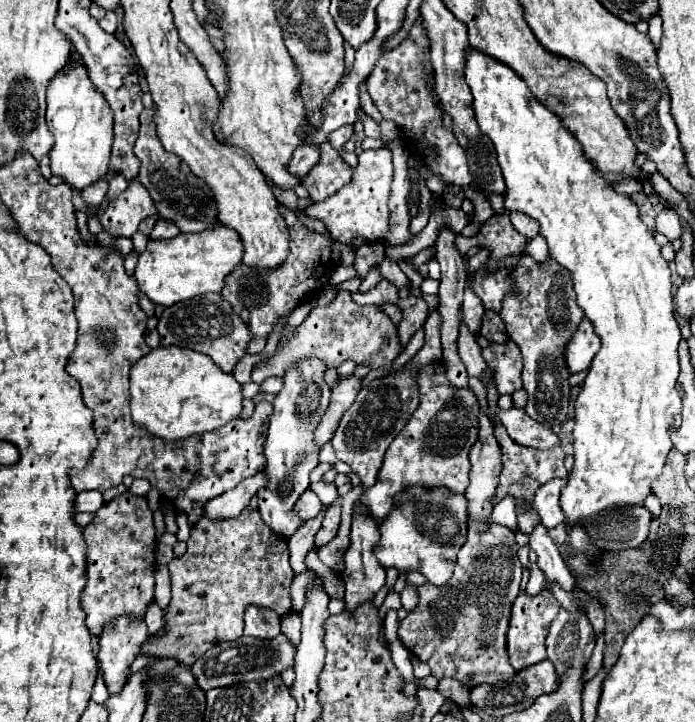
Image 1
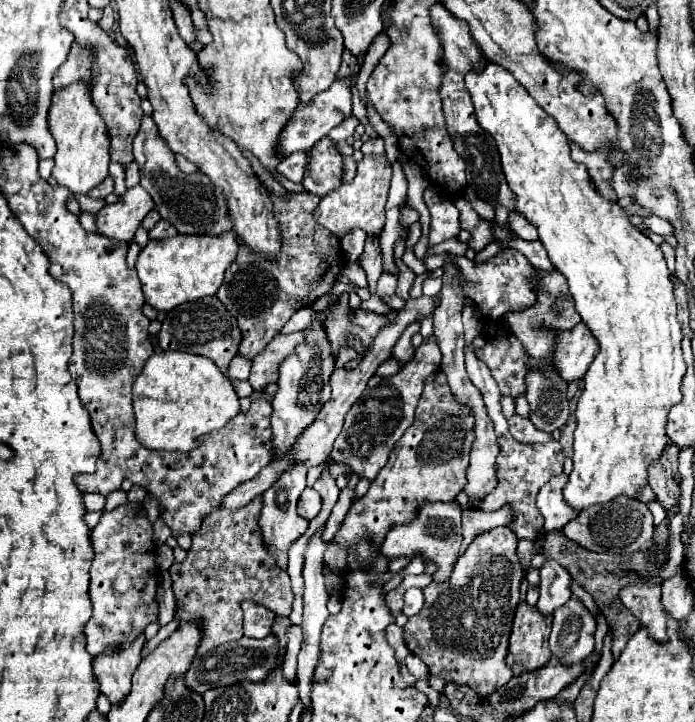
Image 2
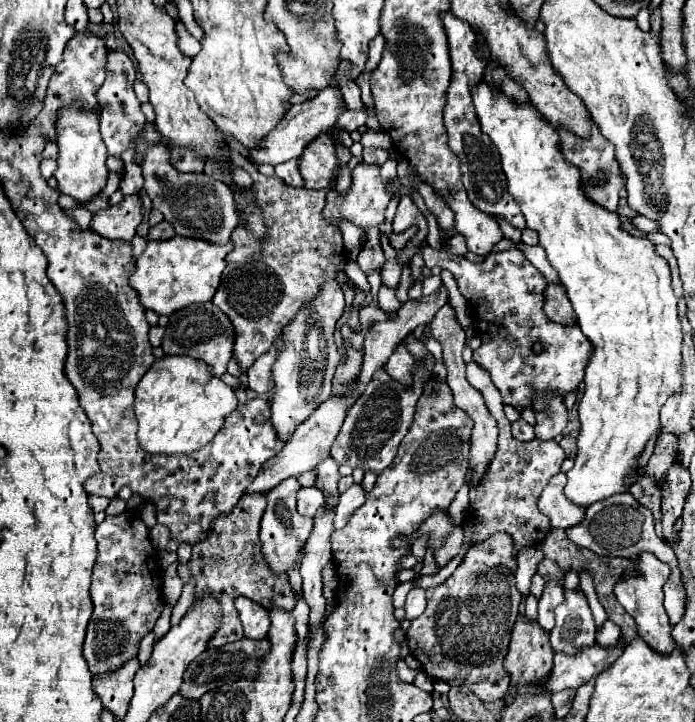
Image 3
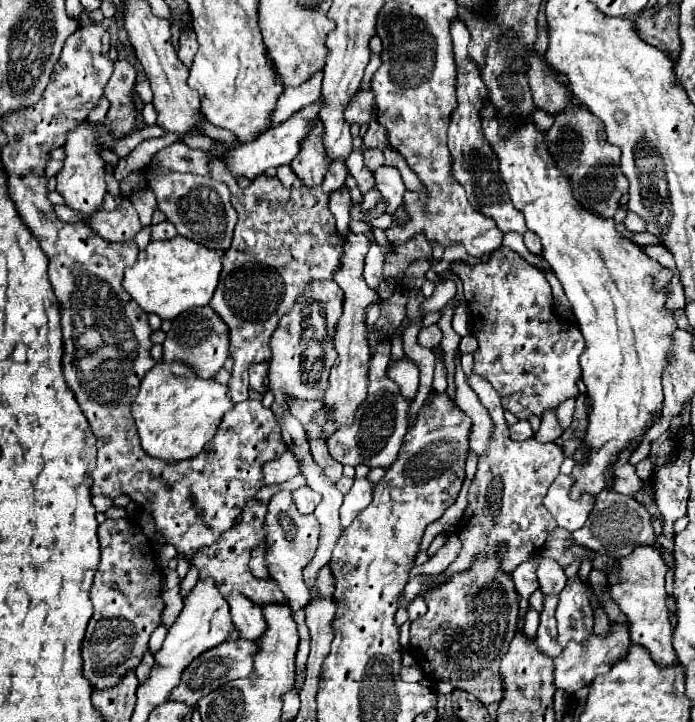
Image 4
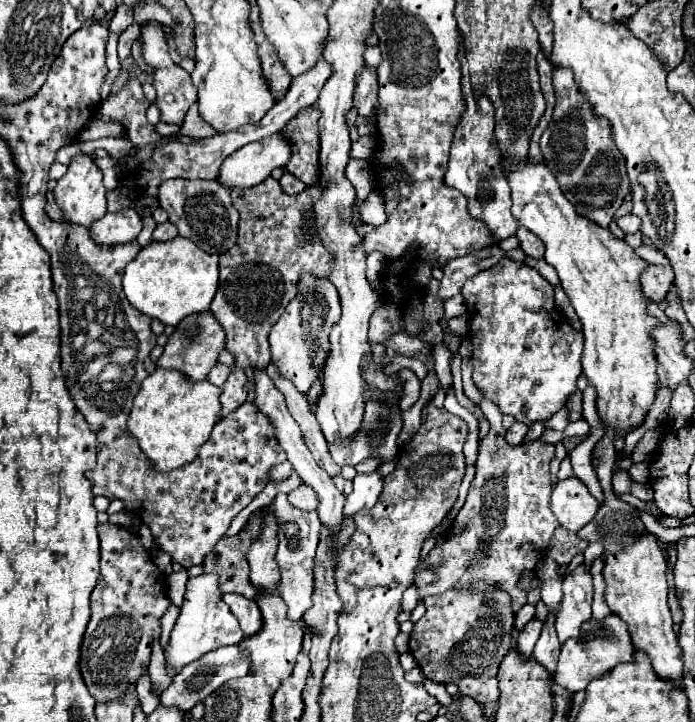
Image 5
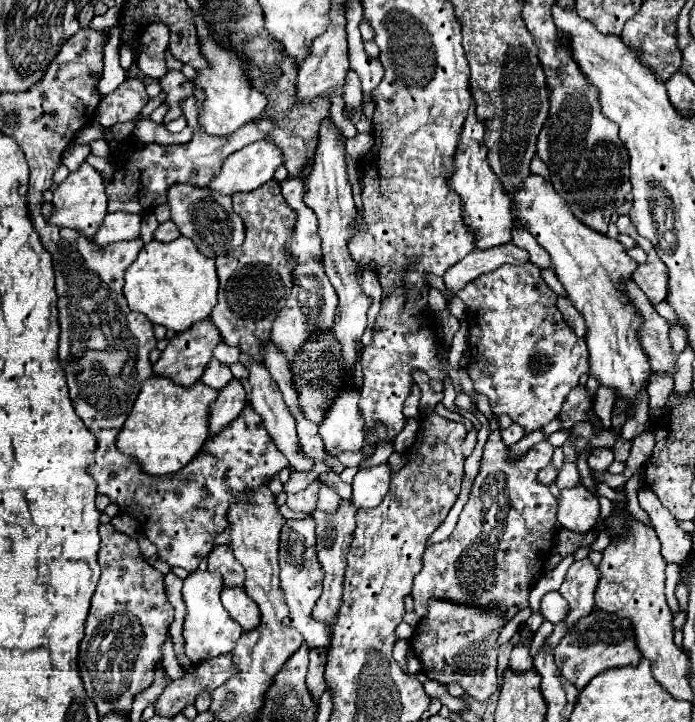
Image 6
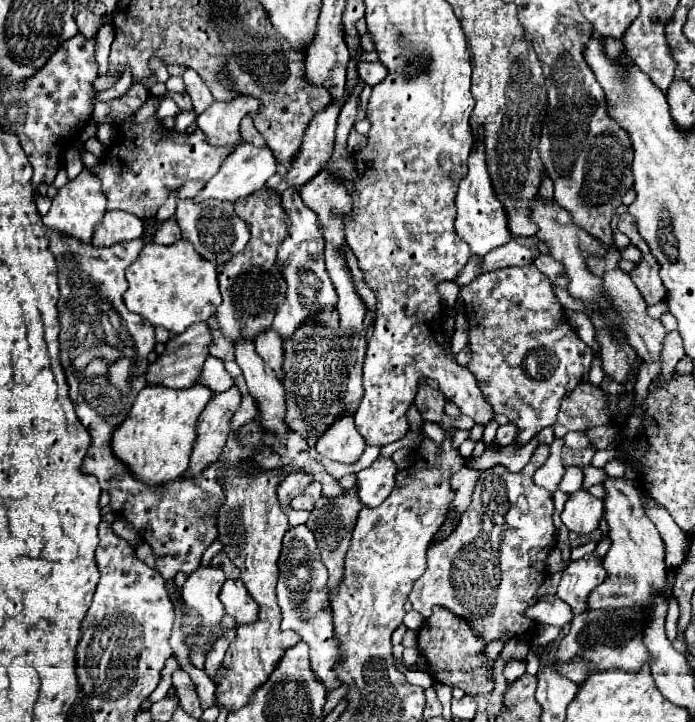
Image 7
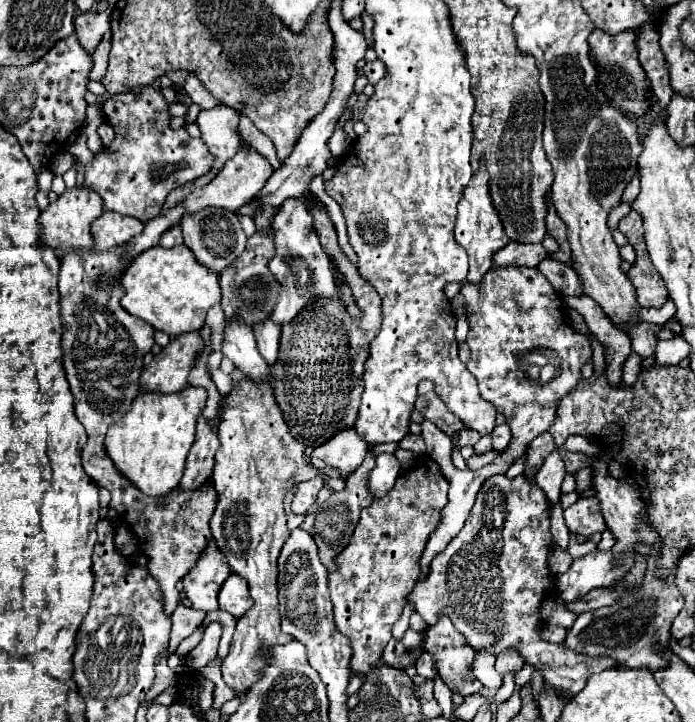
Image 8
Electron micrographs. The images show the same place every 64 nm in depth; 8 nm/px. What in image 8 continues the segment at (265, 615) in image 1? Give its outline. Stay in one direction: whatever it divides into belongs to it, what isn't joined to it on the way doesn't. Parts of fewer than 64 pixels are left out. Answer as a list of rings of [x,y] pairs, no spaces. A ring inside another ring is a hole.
[[[232,574],[220,594],[218,594],[218,602],[220,602],[220,610],[230,612],[234,618],[242,618],[252,606],[252,596],[248,594],[248,586],[244,582],[244,578],[240,578],[238,574]]]

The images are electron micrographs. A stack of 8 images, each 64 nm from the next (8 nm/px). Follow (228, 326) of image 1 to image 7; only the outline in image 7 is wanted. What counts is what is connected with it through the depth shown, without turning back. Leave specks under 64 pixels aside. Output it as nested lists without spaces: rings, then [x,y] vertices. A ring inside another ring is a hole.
[[[206,322],[192,324],[184,334],[178,334],[166,342],[164,354],[158,356],[154,364],[148,366],[148,384],[164,384],[168,388],[188,388],[194,386],[202,374],[204,360],[208,358],[208,348],[212,344],[212,330]]]

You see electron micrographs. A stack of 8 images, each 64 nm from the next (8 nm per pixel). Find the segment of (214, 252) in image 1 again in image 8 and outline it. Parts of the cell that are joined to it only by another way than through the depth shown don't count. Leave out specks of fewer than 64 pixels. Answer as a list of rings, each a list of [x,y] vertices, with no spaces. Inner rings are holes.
[[[184,244],[174,248],[154,246],[144,250],[122,274],[122,284],[126,288],[126,294],[120,300],[124,310],[170,336],[202,328],[206,312],[222,300],[218,276],[196,262],[192,250]]]

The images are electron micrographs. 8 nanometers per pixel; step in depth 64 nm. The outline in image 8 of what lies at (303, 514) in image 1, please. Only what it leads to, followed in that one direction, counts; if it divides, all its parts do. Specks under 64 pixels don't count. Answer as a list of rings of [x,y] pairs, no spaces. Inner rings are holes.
[[[312,478],[308,482],[300,482],[298,490],[294,494],[294,500],[292,500],[292,512],[296,512],[296,514],[308,512],[310,506],[316,502],[320,488],[322,488],[322,478]]]

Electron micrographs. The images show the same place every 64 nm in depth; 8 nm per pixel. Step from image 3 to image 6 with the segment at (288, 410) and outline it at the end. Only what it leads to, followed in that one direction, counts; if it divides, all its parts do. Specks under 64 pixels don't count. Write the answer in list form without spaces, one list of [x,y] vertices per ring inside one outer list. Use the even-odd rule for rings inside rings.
[[[288,176],[284,182],[280,182],[282,186],[282,196],[286,198],[286,202],[298,212],[298,220],[296,220],[296,232],[292,236],[292,242],[288,242],[288,252],[296,254],[296,258],[300,258],[300,266],[296,268],[294,274],[294,288],[292,294],[284,306],[284,310],[278,314],[274,328],[272,328],[272,344],[286,356],[290,368],[292,368],[292,360],[298,356],[298,352],[304,348],[304,344],[308,342],[310,336],[314,334],[324,334],[326,330],[330,330],[334,326],[334,316],[338,310],[338,302],[336,302],[336,290],[332,288],[328,276],[322,270],[320,264],[320,236],[316,232],[318,222],[316,222],[316,214],[304,204],[304,182],[298,178]]]

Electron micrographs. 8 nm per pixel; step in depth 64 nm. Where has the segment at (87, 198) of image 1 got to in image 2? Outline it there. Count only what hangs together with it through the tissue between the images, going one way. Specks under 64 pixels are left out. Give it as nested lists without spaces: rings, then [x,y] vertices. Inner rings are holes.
[[[108,176],[98,188],[94,188],[92,192],[88,192],[88,196],[90,198],[106,198],[108,194],[112,194],[112,190],[114,190],[114,180],[112,180],[112,176]]]

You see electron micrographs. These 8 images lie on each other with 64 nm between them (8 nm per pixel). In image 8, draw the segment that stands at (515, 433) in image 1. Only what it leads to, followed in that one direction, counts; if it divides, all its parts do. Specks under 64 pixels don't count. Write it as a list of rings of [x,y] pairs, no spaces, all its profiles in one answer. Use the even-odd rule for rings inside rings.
[[[508,424],[496,426],[494,432],[492,432],[492,446],[496,450],[504,450],[504,448],[508,448],[510,438],[512,438],[512,432],[510,432],[510,426]]]

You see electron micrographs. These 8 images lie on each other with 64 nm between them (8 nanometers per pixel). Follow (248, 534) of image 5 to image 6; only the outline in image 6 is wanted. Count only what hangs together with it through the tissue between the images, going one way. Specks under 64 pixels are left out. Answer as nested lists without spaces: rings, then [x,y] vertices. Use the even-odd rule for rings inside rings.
[[[228,544],[212,548],[212,552],[208,554],[208,570],[228,576],[228,580],[224,580],[224,586],[244,588],[244,566],[234,558]]]

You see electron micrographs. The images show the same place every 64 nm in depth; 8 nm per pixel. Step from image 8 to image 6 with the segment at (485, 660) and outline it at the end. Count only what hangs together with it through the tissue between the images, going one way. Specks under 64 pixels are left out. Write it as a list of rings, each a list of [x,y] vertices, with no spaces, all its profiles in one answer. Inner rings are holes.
[[[554,590],[554,592],[546,592],[546,594],[544,594],[540,610],[542,610],[542,616],[544,616],[546,620],[550,620],[552,624],[558,624],[558,622],[566,616],[568,604],[566,604],[566,600],[562,598],[562,594],[560,594],[558,590]],[[526,608],[526,610],[522,610],[520,614],[516,614],[508,624],[502,629],[500,636],[498,638],[498,646],[502,646],[508,642],[513,635],[518,631],[520,624],[526,622],[528,618],[530,618],[530,608]]]

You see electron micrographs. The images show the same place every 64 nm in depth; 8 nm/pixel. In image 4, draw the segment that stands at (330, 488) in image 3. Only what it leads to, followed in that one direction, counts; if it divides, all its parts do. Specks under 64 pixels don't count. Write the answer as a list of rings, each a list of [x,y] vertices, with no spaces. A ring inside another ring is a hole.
[[[310,426],[308,428],[308,434],[310,434],[310,450],[312,450],[312,456],[314,456],[314,462],[322,468],[322,472],[336,484],[340,478],[342,478],[342,464],[336,462],[330,454],[328,454],[328,448],[326,448],[326,442],[322,440],[322,434],[316,426]]]

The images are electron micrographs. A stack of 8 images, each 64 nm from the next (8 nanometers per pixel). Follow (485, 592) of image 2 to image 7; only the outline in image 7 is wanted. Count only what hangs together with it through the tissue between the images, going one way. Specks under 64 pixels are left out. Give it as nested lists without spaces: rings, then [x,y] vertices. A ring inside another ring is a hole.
[[[434,606],[432,616],[418,630],[418,650],[420,650],[420,656],[424,656],[428,662],[426,670],[432,676],[432,680],[446,686],[458,686],[468,696],[482,696],[492,692],[494,668],[490,666],[484,652],[486,642],[482,640],[480,632],[472,624],[452,614],[448,608]]]

